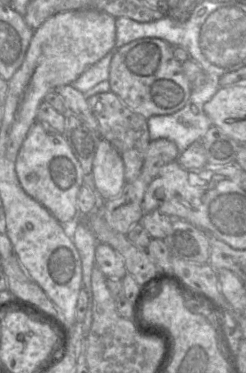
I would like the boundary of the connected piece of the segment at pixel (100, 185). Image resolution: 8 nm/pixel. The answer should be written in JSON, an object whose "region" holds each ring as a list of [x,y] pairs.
{"region":[[[102,140],[92,167],[94,189],[103,199],[118,196],[126,184],[124,163],[120,153],[108,141]]]}

